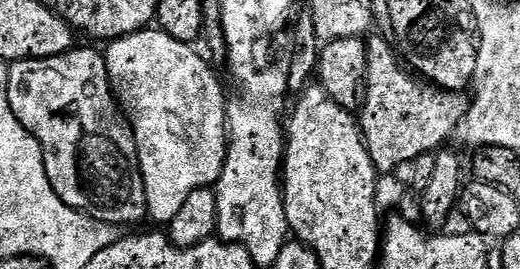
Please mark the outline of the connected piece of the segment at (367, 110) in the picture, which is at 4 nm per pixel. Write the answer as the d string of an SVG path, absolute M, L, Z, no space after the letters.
M370 36L366 46L366 94L362 97L360 127L362 141L366 143L366 149L374 163L374 169L380 174L386 174L386 172L394 174L397 173L400 166L412 164L421 155L437 153L446 144L445 140L457 128L459 131L463 127L472 100L465 91L448 92L429 82L415 78L400 63L391 41L387 37L386 40L382 36L372 38Z

